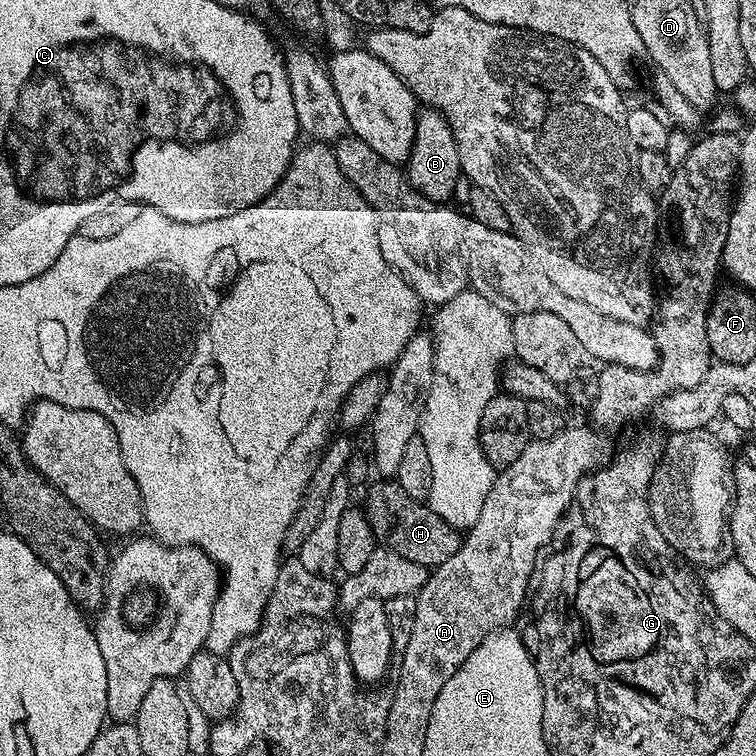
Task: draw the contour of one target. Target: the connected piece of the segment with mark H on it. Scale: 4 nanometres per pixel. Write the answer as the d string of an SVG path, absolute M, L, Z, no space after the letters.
M373 483L367 489L368 497L362 503L362 511L370 522L370 530L376 536L377 545L402 554L402 558L410 558L410 562L418 562L429 570L436 569L442 562L446 562L446 558L454 558L454 554L458 554L462 536L457 529L438 518L438 514L434 514L434 510L425 501L407 496L400 489L399 483L380 483L384 484Z

